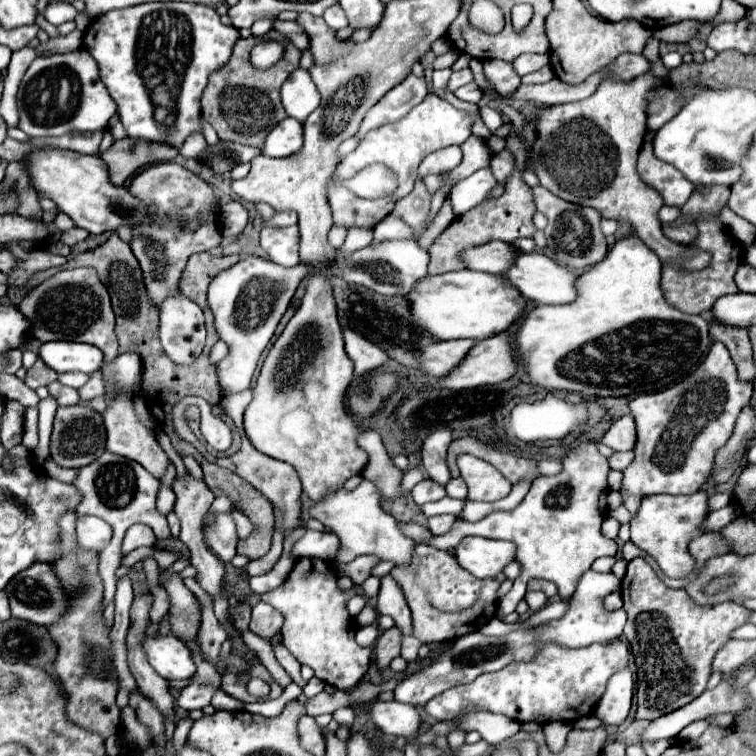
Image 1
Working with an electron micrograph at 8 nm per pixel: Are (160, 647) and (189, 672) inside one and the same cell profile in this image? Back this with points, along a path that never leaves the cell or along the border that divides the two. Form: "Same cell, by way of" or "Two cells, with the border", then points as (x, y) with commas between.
Same cell, by way of (176, 657)

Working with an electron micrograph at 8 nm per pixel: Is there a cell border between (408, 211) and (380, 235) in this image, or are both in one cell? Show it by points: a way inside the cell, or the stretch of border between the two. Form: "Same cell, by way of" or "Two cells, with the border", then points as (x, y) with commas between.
Two cells, with the border (391, 214), (394, 218), (402, 219), (405, 223), (407, 223), (407, 225), (410, 225), (414, 229), (414, 239)

